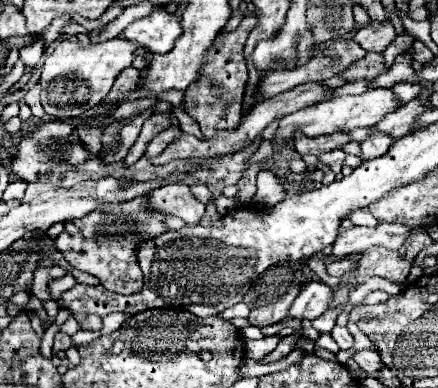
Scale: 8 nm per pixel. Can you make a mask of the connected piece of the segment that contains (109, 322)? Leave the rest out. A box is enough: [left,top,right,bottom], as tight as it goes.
[100,312,130,336]

